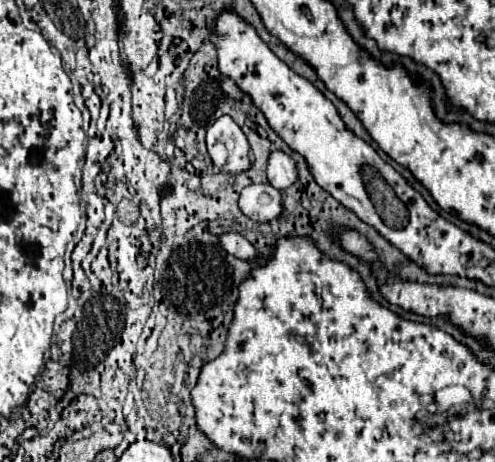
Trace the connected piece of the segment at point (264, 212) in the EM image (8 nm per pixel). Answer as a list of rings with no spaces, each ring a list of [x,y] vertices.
[[[241,193],[239,209],[249,219],[259,221],[259,223],[277,219],[281,215],[281,207],[267,207],[267,197],[263,195],[263,199],[257,199],[257,193]]]

